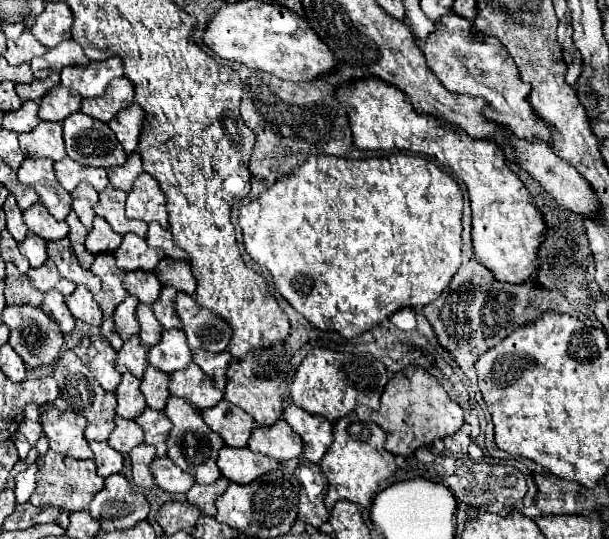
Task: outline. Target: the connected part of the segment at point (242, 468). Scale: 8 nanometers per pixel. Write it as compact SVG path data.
M224 446L218 454L218 468L230 482L244 486L270 470L280 470L280 462L264 454L256 454L250 448Z

